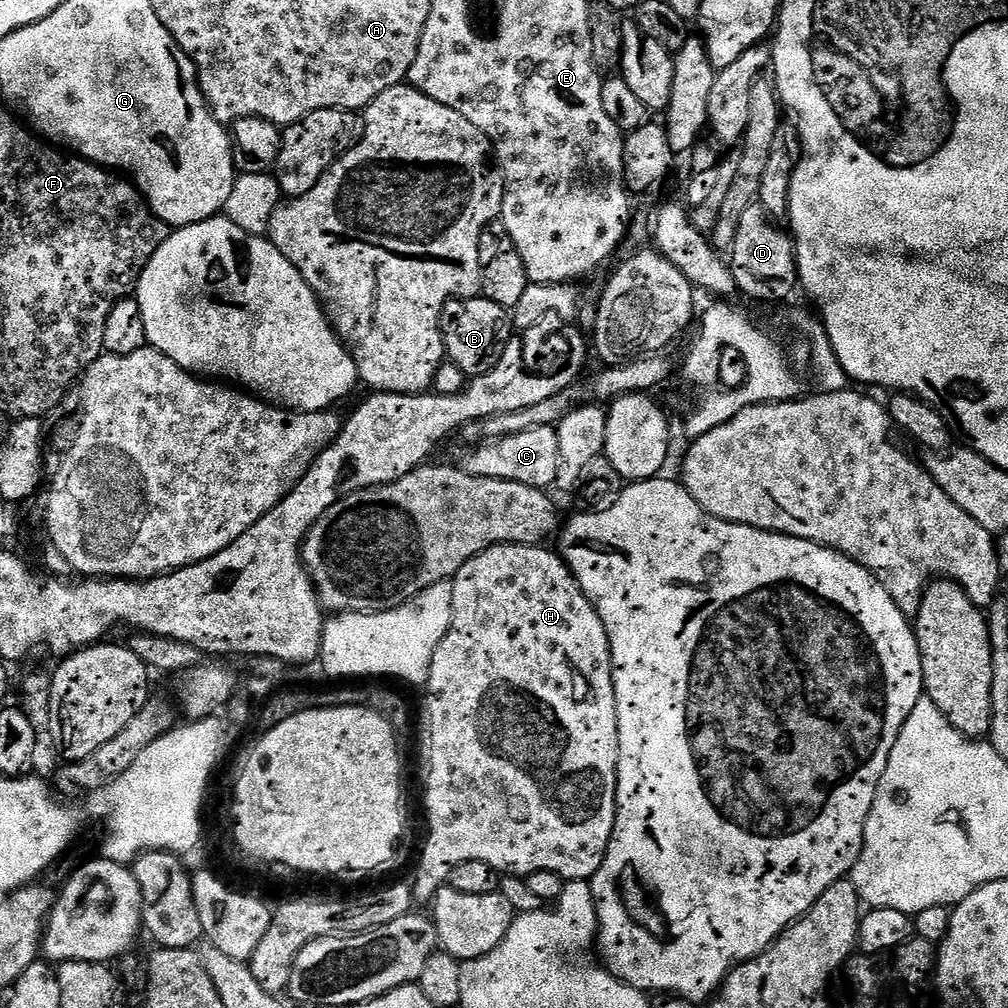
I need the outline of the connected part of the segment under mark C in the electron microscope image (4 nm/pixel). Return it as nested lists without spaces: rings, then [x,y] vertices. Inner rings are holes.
[[[556,428],[522,430],[522,434],[510,434],[501,440],[481,443],[462,461],[465,472],[482,478],[502,478],[506,482],[522,482],[545,490],[551,489],[558,478],[560,450]]]

